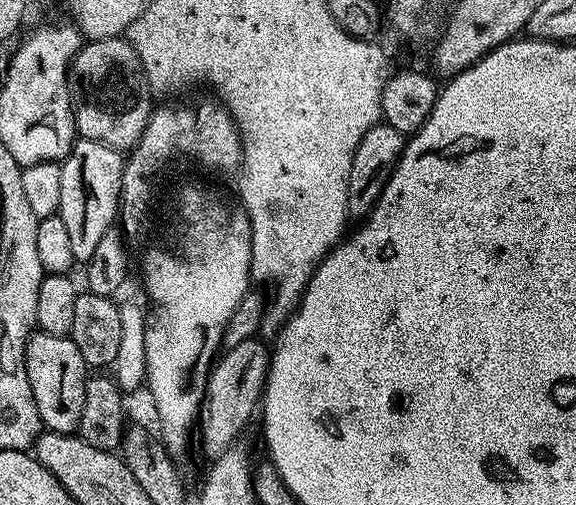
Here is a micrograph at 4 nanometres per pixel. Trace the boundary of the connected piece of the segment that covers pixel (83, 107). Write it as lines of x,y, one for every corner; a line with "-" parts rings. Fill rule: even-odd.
121,36
82,43
69,66
69,97
73,103
73,121
80,139
94,140
118,150
132,149
143,134
149,115
153,113
155,101
152,95
154,93
143,70
143,62
139,62
139,54
128,39

